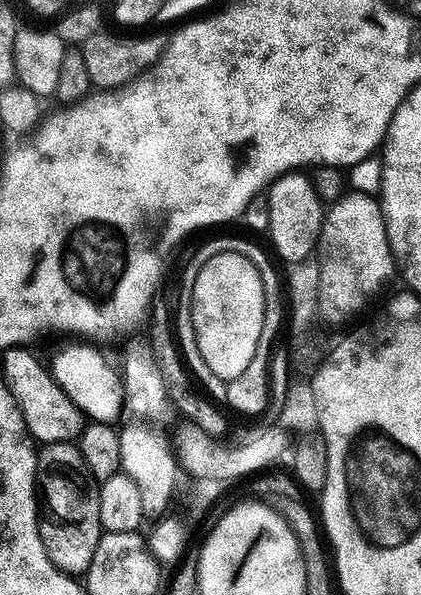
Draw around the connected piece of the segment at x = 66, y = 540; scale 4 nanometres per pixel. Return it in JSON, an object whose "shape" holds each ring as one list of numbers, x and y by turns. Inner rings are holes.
{"shape":[[74,441,46,443,46,445,38,451,38,456,35,484,37,487,37,497,41,503,39,507,39,531,41,532,41,540,45,544,45,552,49,552,49,560,53,560,53,564,57,564,57,568,65,571,66,574,72,576,86,575,89,564,93,564,93,556,97,552,99,539,102,538,105,533,103,525,101,524,101,516,99,515,99,486,97,485,96,479,92,478,90,472,87,471,85,460,81,456,78,445,76,445]]}

